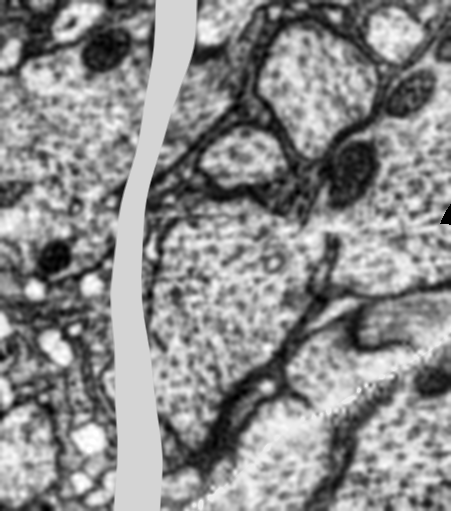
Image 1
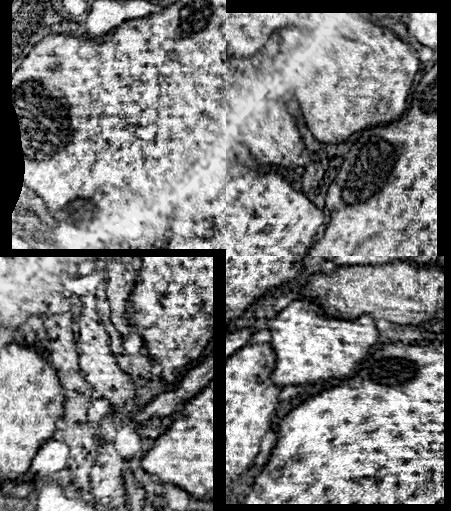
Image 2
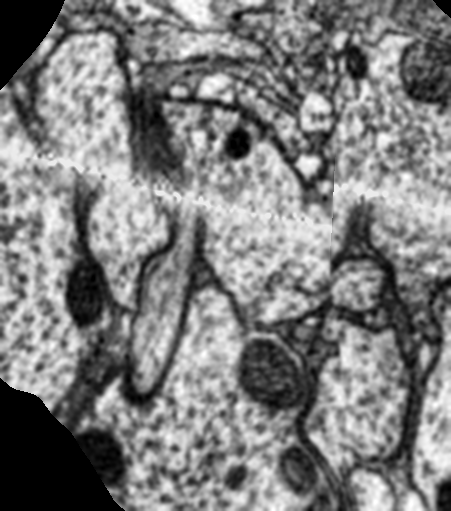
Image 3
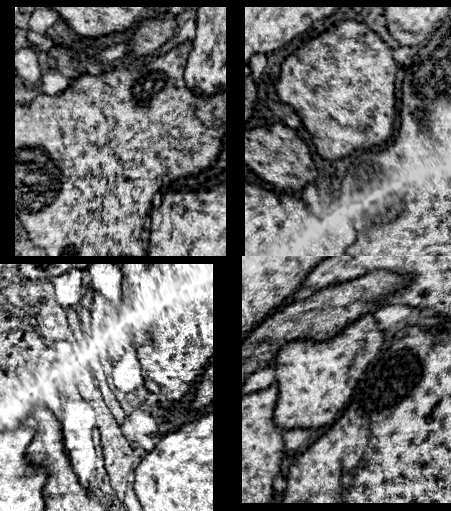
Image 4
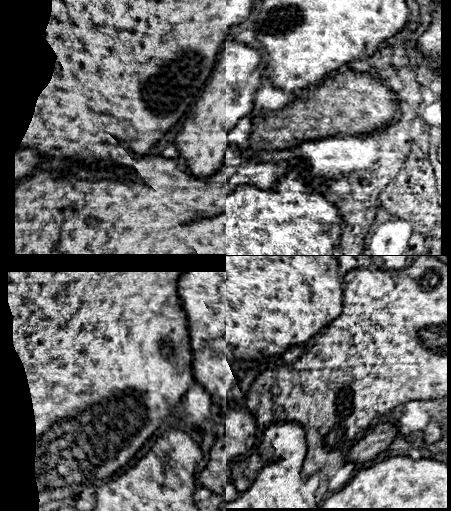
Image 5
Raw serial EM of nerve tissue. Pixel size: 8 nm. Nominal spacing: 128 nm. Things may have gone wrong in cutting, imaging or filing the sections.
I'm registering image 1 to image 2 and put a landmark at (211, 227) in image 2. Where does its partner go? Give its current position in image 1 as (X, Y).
(185, 273)

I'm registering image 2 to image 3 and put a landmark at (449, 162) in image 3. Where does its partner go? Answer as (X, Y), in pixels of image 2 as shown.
(117, 79)

